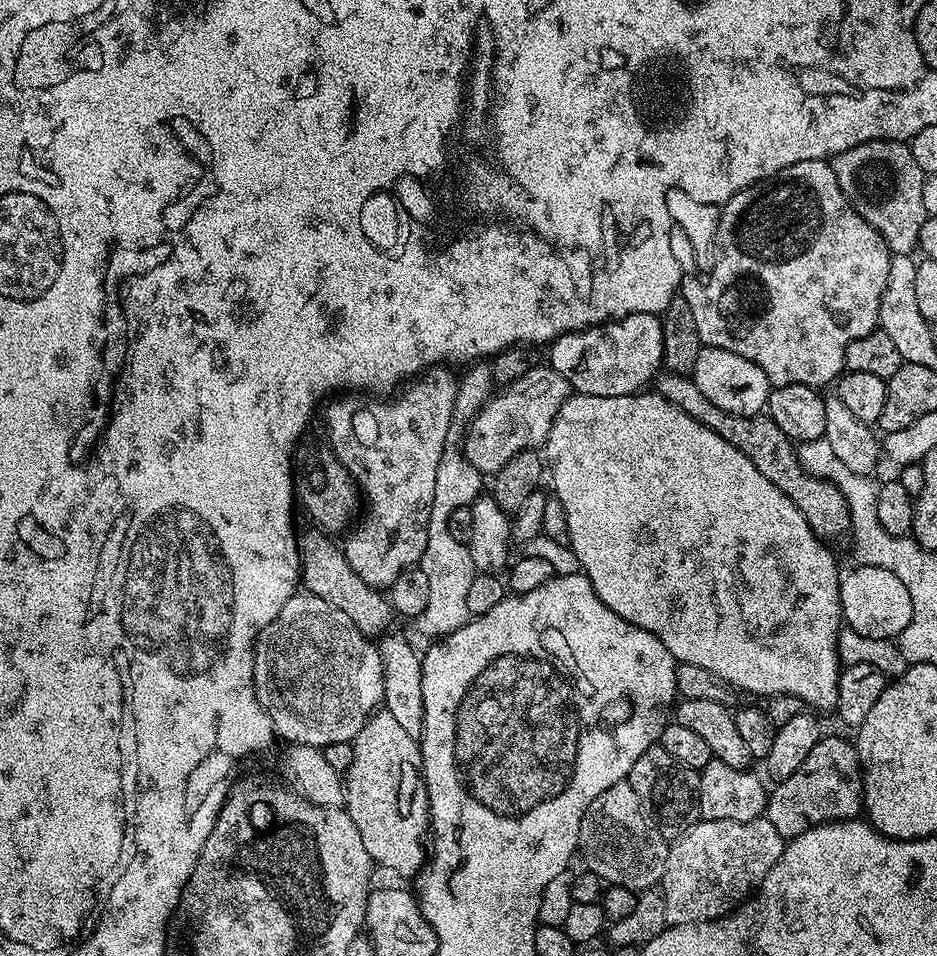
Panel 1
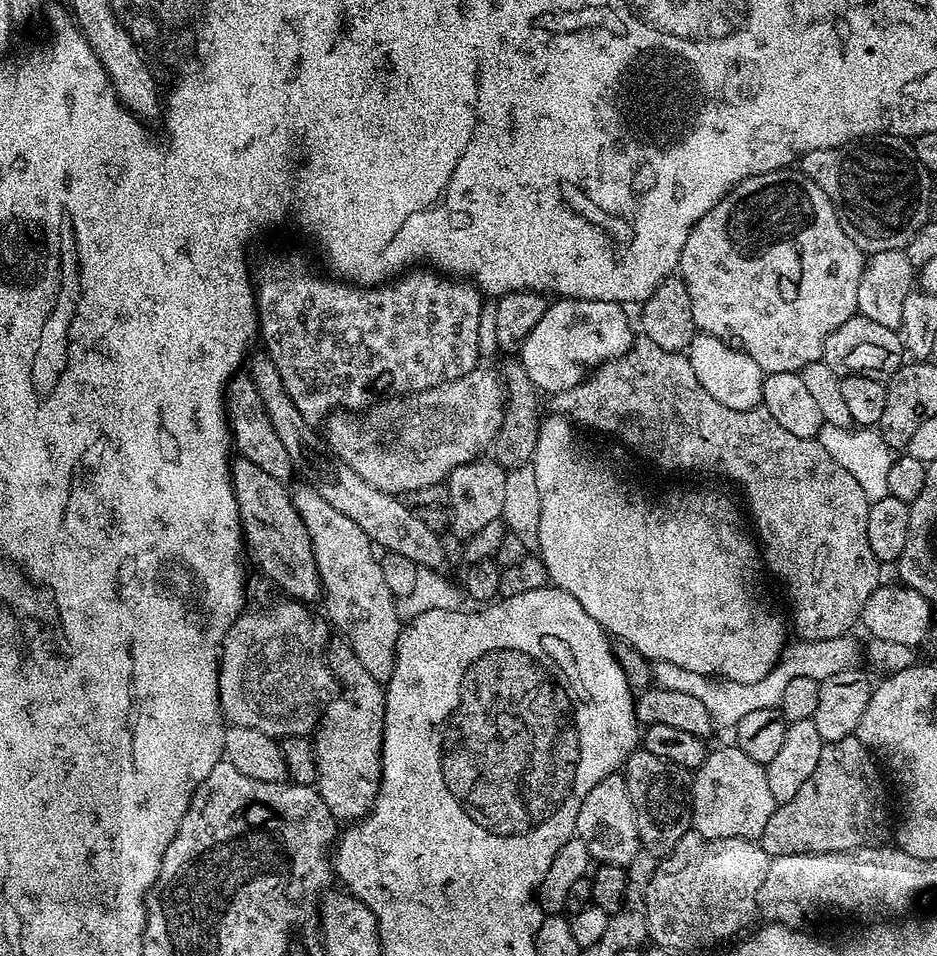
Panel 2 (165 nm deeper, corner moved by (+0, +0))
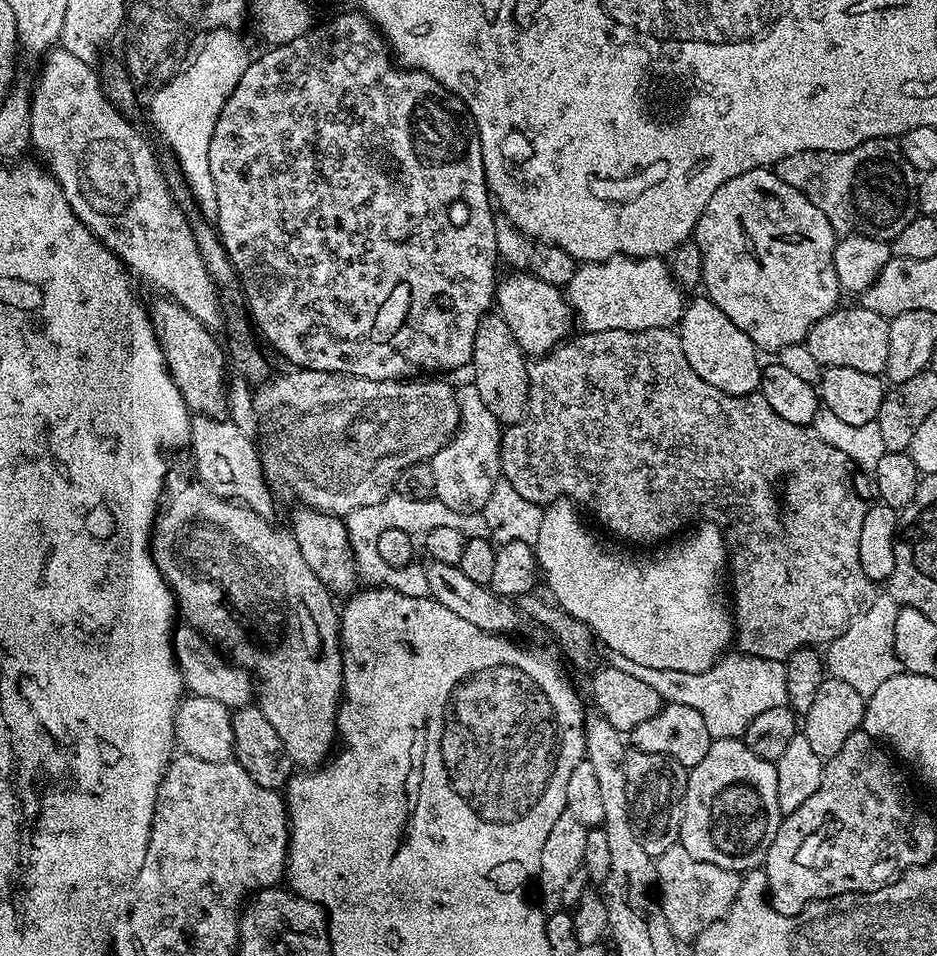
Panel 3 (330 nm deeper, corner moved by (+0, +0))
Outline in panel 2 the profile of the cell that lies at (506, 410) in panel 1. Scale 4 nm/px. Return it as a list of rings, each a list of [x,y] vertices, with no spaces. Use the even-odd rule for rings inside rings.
[[[478,366],[470,370],[470,374],[437,388],[381,399],[373,403],[363,415],[356,410],[337,410],[323,421],[322,432],[326,443],[341,462],[354,470],[354,474],[383,492],[415,494],[426,486],[444,484],[448,475],[458,466],[481,459],[487,453],[484,451],[493,447],[502,426],[506,388],[501,377],[497,373],[495,376],[488,368],[491,367]]]

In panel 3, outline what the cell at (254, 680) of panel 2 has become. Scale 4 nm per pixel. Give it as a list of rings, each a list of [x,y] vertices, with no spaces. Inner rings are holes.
[[[184,622],[175,629],[172,636],[172,655],[176,658],[180,677],[184,679],[184,687],[191,695],[214,698],[214,702],[222,702],[222,706],[229,710],[245,707],[251,701],[248,700],[251,696],[253,699],[253,677],[221,655],[216,645],[201,632],[197,632],[191,624]]]

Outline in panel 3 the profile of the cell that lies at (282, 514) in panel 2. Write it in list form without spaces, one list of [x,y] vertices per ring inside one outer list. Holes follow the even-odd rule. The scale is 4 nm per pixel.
[[[196,414],[190,421],[190,449],[192,460],[196,463],[196,472],[200,475],[197,476],[199,483],[205,484],[214,495],[221,496],[223,500],[235,500],[237,504],[245,504],[260,516],[271,517],[273,489],[264,478],[260,453],[253,437],[242,434],[242,430],[238,430],[238,426],[234,426],[227,418]]]

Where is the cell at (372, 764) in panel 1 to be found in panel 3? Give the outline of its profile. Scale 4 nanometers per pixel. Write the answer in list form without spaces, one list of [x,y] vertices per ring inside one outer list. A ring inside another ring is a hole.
[[[193,482],[193,484],[176,484],[167,489],[166,499],[159,509],[156,523],[152,525],[152,538],[150,547],[152,557],[158,566],[158,570],[164,576],[172,590],[172,595],[176,598],[176,607],[179,615],[187,623],[191,624],[197,632],[201,632],[205,638],[212,641],[217,649],[227,659],[231,660],[237,668],[243,668],[245,672],[254,674],[255,683],[258,685],[258,707],[274,726],[274,731],[278,733],[278,738],[282,738],[282,746],[286,754],[292,760],[293,765],[304,770],[315,770],[325,763],[333,755],[334,747],[338,740],[336,730],[336,709],[342,699],[342,689],[344,686],[344,657],[340,646],[340,617],[338,608],[332,605],[333,593],[328,591],[314,574],[310,566],[306,564],[299,549],[298,542],[295,541],[295,534],[287,527],[275,528],[268,524],[265,517],[260,516],[254,510],[250,510],[245,504],[237,504],[235,500],[223,500],[221,496],[212,493],[205,484]]]

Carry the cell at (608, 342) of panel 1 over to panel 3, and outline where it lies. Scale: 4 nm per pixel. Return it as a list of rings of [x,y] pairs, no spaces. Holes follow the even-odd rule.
[[[527,270],[513,272],[516,272],[513,276],[508,276],[505,280],[503,277],[496,285],[494,304],[498,309],[498,315],[504,319],[506,326],[510,326],[510,334],[514,334],[518,346],[525,354],[532,358],[546,356],[561,342],[569,339],[570,333],[573,331],[573,329],[571,330],[572,324],[574,328],[574,313],[567,302],[565,293],[557,285],[542,282]]]

